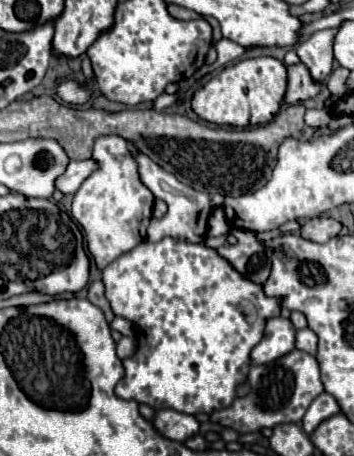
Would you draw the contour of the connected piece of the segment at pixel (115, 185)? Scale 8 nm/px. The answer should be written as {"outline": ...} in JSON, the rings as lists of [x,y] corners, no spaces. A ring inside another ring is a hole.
{"outline":[[[99,136],[99,140],[95,140],[91,160],[97,162],[97,168],[75,192],[71,214],[83,226],[87,236],[87,248],[97,268],[103,270],[115,258],[133,250],[145,240],[155,196],[141,182],[137,162],[131,156],[131,150],[123,138]]]}

